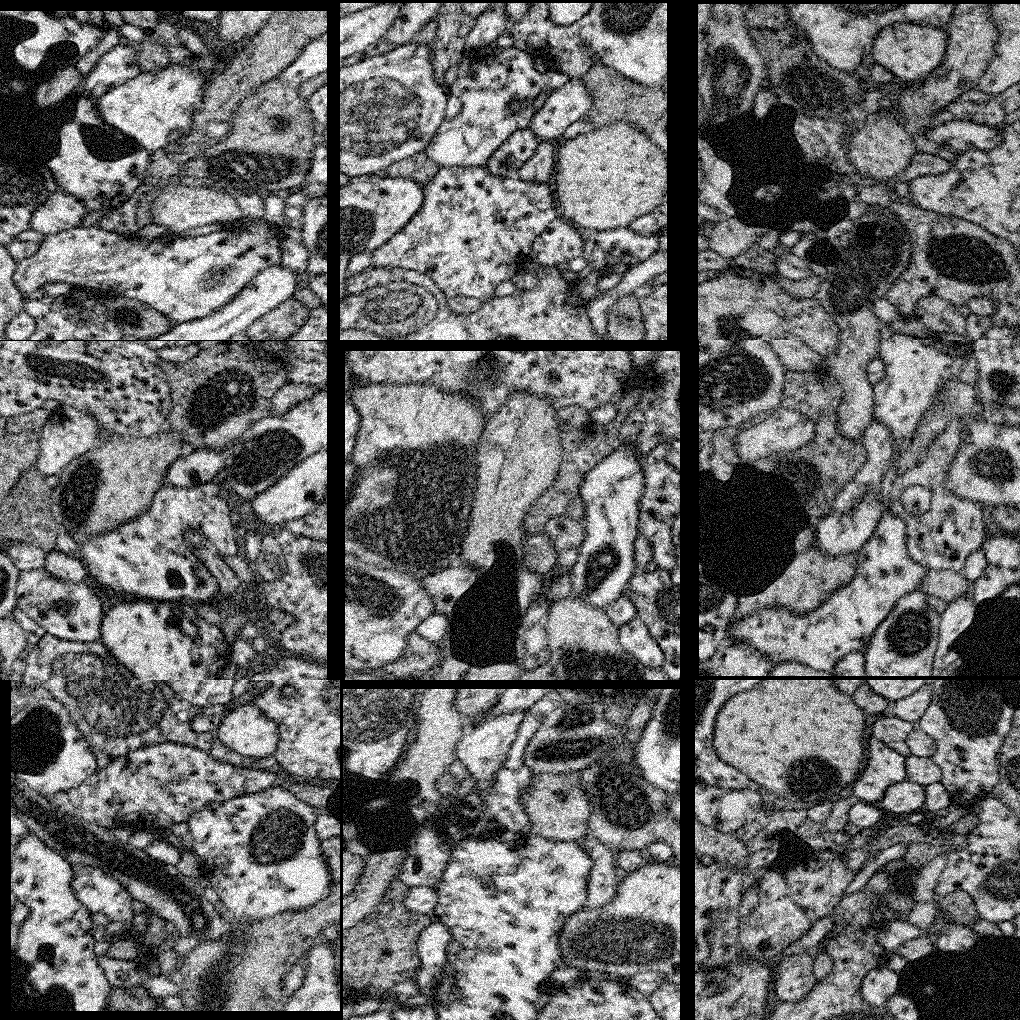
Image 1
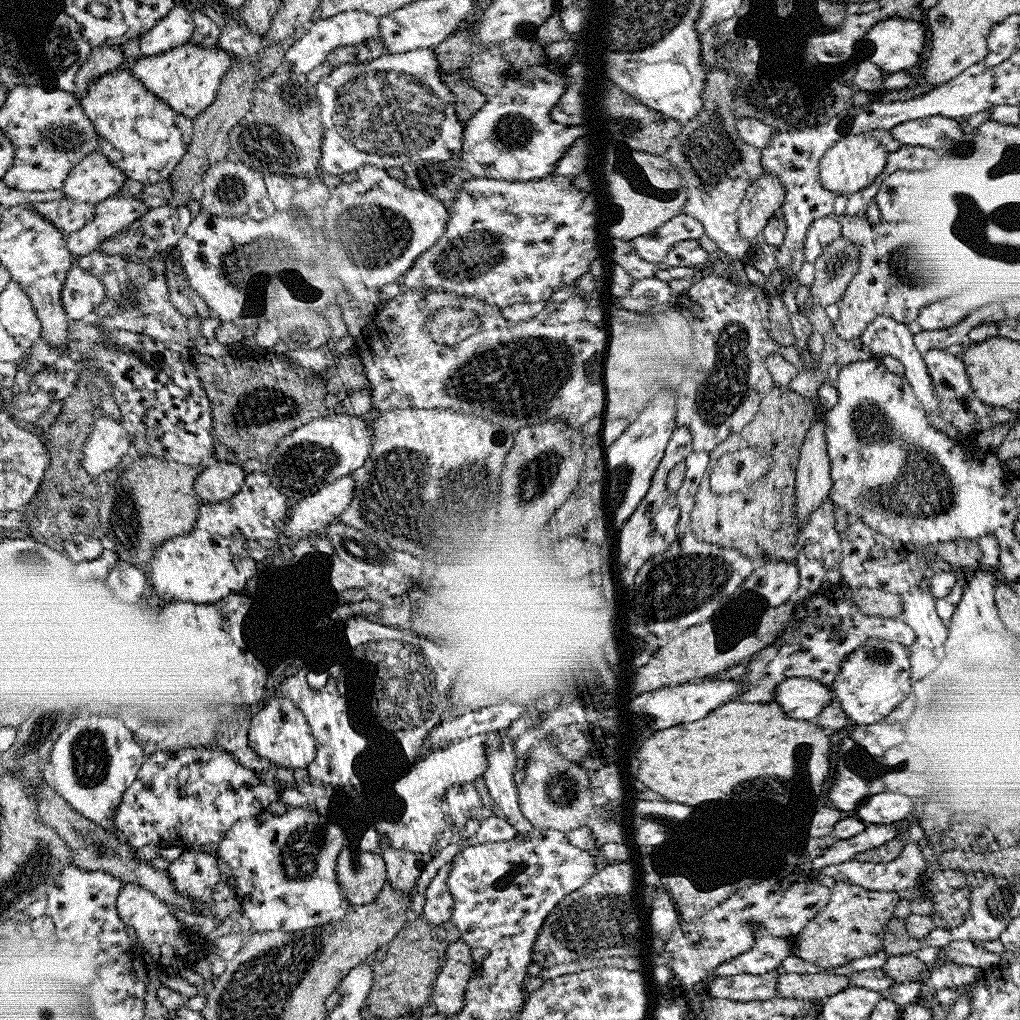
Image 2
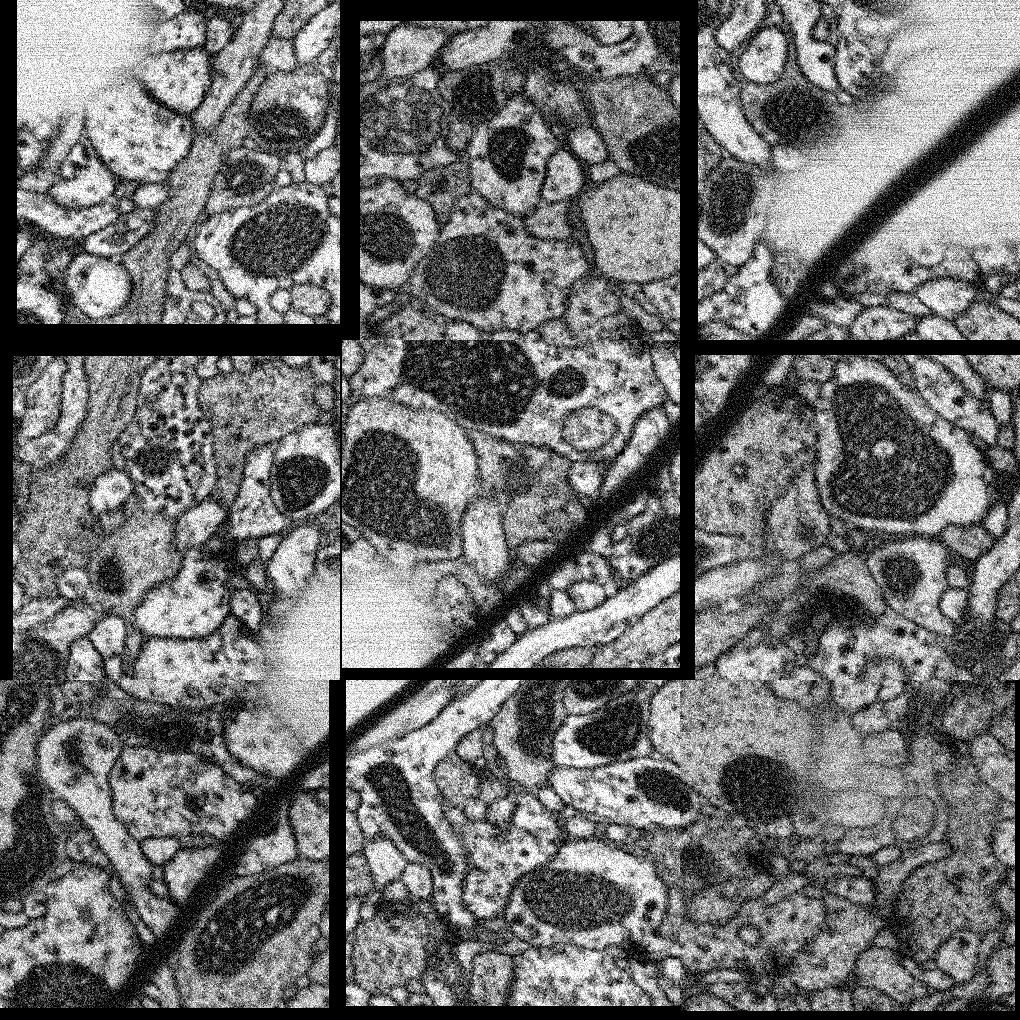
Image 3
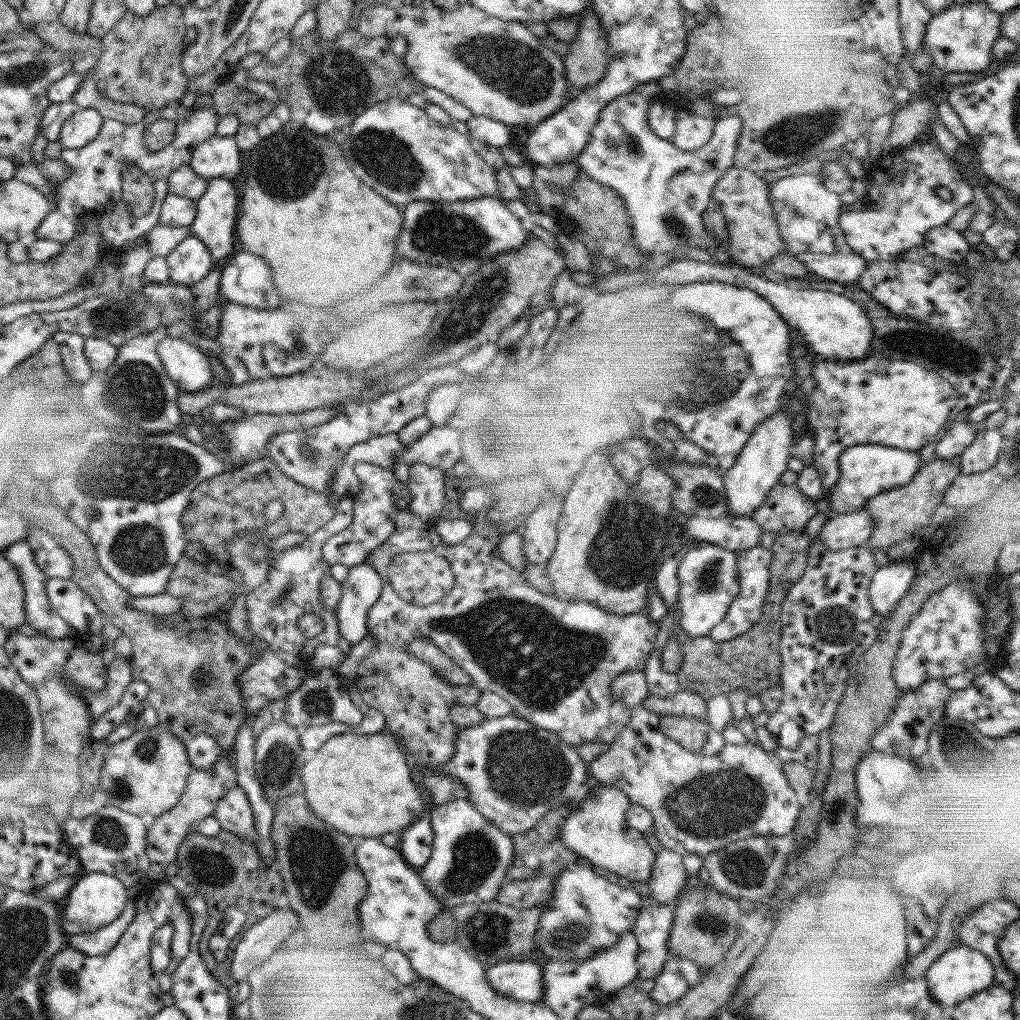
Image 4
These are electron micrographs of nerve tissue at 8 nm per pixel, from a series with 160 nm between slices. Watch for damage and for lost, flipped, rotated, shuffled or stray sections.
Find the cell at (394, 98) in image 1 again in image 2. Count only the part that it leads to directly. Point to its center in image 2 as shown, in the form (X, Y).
(392, 111)

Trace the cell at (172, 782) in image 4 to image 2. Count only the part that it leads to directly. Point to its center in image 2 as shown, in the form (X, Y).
(854, 163)

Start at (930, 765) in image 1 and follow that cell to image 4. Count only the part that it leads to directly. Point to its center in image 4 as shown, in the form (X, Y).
(181, 179)

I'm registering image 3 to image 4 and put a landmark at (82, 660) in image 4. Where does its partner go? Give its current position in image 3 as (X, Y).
(895, 265)

